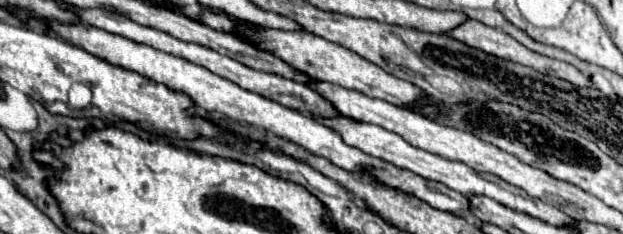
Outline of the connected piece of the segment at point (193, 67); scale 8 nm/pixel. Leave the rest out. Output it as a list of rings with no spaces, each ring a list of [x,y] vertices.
[[[48,21],[48,25],[52,27],[56,37],[70,41],[72,45],[78,45],[78,47],[86,49],[88,53],[92,53],[92,55],[96,55],[100,59],[106,59],[112,65],[120,65],[124,69],[136,71],[136,73],[140,73],[140,75],[144,75],[144,77],[148,77],[148,79],[152,79],[156,83],[164,83],[166,87],[174,89],[174,91],[184,91],[198,107],[202,107],[202,109],[206,109],[210,113],[218,113],[218,115],[234,119],[238,123],[250,123],[250,125],[256,125],[256,127],[264,127],[266,131],[296,143],[298,147],[306,149],[312,155],[326,157],[334,165],[338,165],[338,167],[342,167],[346,171],[366,173],[366,175],[374,177],[378,183],[382,183],[386,187],[392,187],[392,189],[398,189],[402,193],[414,195],[414,197],[422,199],[424,203],[428,203],[434,209],[448,211],[448,213],[454,213],[454,215],[460,215],[460,217],[470,215],[470,201],[468,201],[466,195],[446,187],[440,181],[424,179],[424,177],[420,177],[420,175],[416,175],[416,173],[412,173],[408,169],[400,169],[400,167],[396,167],[396,165],[392,165],[388,161],[382,161],[382,159],[376,159],[372,155],[366,155],[364,151],[346,145],[338,131],[322,125],[318,119],[314,119],[310,115],[304,115],[300,111],[282,107],[280,103],[276,103],[272,99],[266,99],[266,97],[262,97],[258,93],[246,91],[246,89],[238,87],[236,83],[232,83],[228,79],[208,71],[202,65],[190,63],[190,61],[186,61],[182,57],[158,51],[158,49],[142,45],[142,43],[134,43],[134,41],[130,41],[126,37],[108,33],[108,31],[98,29],[98,27],[64,27],[64,25],[52,23],[52,21]]]

